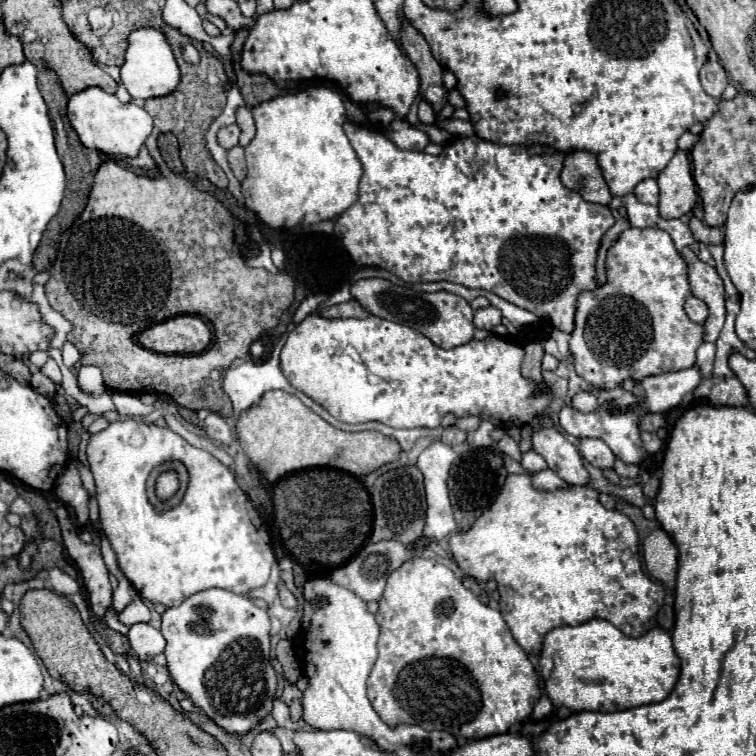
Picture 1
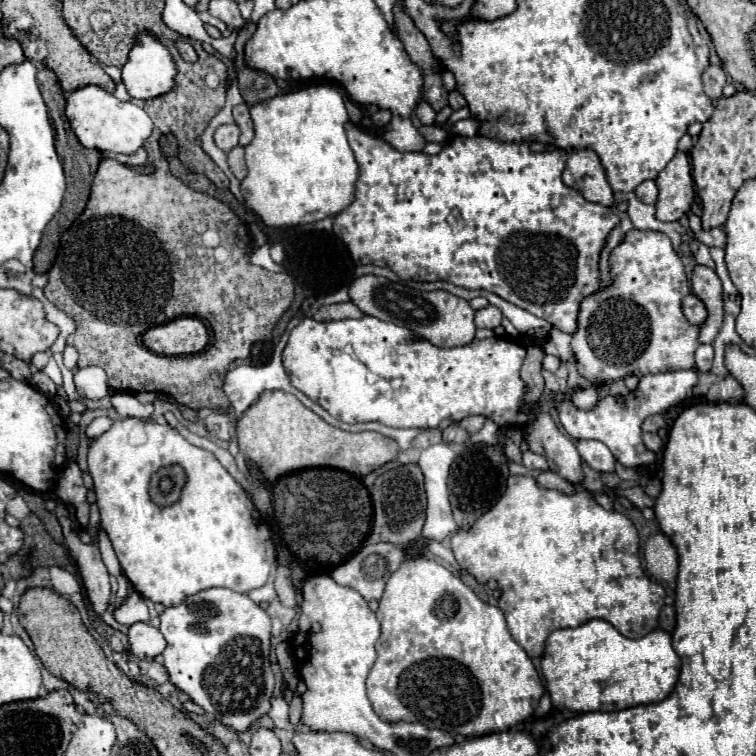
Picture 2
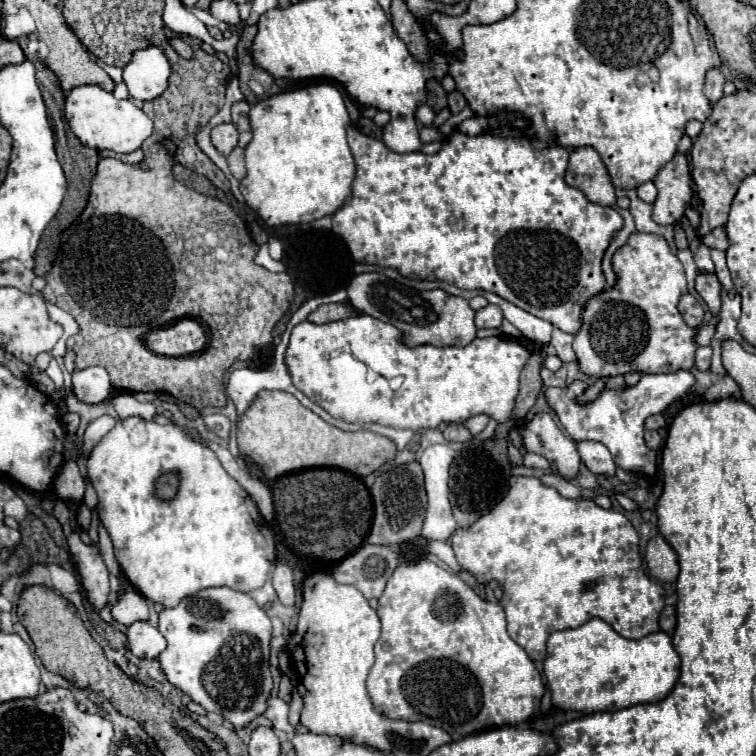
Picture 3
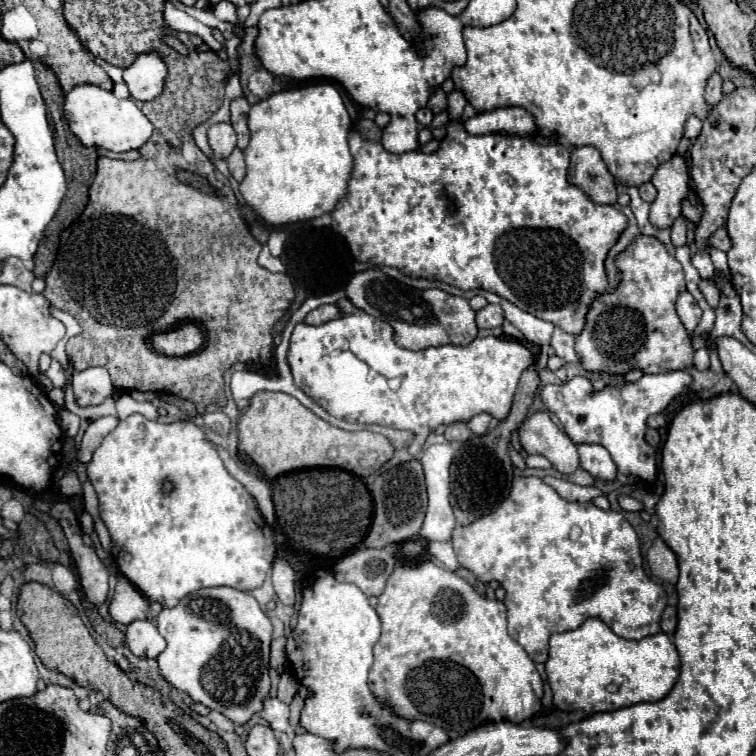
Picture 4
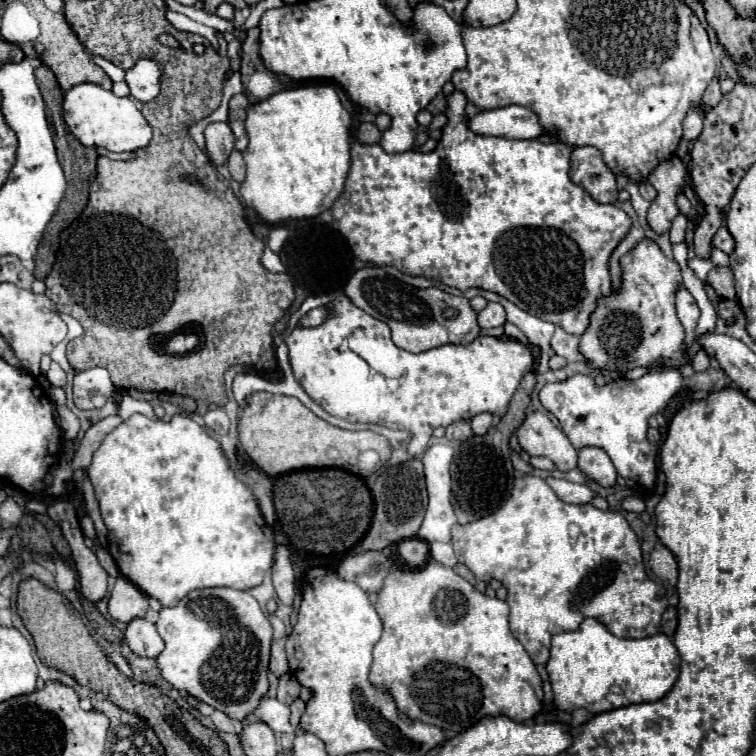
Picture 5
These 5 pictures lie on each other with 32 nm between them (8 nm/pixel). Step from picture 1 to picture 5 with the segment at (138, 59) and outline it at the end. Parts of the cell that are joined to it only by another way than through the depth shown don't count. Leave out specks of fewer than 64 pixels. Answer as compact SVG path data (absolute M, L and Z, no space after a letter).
M138 60L138 64L126 72L126 84L130 86L130 94L140 102L154 100L160 92L158 76L160 66L154 60Z

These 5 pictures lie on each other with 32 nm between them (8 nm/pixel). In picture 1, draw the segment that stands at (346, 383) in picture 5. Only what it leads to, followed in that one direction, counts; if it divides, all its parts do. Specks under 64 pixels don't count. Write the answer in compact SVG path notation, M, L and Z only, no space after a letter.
M308 314L290 332L280 354L280 366L296 390L302 390L314 402L324 406L334 418L348 424L378 420L392 428L438 428L446 414L454 414L456 418L474 414L484 416L484 420L490 420L500 428L508 428L526 426L542 410L538 398L532 396L534 384L526 382L520 374L522 358L522 346L506 342L498 336L470 340L468 344L446 350L434 346L426 336L408 326L376 316L362 320L326 320L316 314Z

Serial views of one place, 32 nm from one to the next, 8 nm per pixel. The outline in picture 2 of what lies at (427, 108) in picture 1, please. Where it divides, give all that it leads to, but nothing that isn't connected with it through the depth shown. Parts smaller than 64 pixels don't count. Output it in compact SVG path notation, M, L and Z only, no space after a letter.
M422 100L422 102L418 104L418 108L416 108L416 116L418 116L418 120L420 120L422 124L434 124L436 112L432 110L432 106L430 106L426 100Z

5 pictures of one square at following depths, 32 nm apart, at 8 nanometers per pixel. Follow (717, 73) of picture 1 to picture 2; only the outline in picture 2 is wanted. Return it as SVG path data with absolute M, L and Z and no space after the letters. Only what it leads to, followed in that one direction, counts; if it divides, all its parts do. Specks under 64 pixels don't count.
M718 64L708 66L708 68L704 70L702 80L704 80L704 92L706 92L706 96L708 96L712 102L716 102L718 98L722 98L722 88L724 88L724 84L726 84L726 74L724 74L722 66L718 66Z

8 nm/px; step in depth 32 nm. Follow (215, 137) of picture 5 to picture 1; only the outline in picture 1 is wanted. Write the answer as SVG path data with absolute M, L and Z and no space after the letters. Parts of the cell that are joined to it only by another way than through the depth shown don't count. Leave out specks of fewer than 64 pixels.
M230 124L230 126L224 126L220 128L218 132L218 144L226 150L230 150L232 146L238 144L238 136L240 136L240 128L236 128L236 124Z

